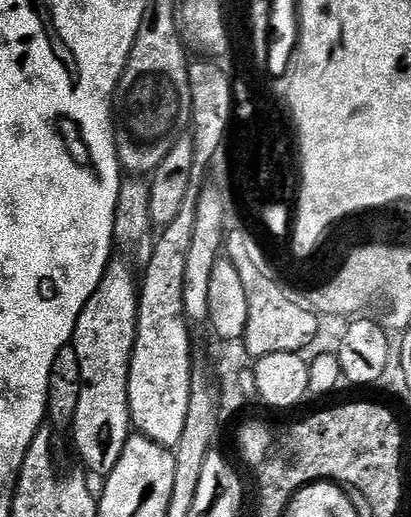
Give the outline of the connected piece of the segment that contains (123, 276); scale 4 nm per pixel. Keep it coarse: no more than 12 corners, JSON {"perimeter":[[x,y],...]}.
{"perimeter":[[107,266],[72,339],[82,387],[72,433],[91,475],[132,433],[128,380],[140,286]]}

